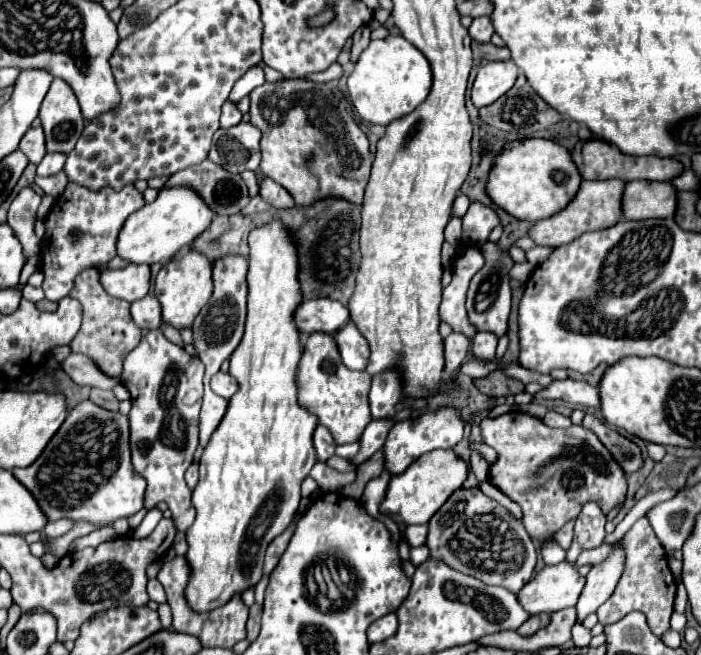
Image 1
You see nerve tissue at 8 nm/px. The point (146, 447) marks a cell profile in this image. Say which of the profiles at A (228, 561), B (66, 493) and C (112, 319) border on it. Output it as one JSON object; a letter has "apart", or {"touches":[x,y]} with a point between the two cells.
{"A":{"touches":[193,510]},"B":{"touches":[132,462]},"C":{"touches":[125,357]}}

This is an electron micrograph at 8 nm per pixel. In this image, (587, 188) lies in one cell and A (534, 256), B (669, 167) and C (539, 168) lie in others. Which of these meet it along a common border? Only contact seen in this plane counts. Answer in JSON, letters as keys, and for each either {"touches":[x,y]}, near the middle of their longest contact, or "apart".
{"A":{"touches":[544,245]},"B":{"touches":[605,179]},"C":{"touches":[564,206]}}

